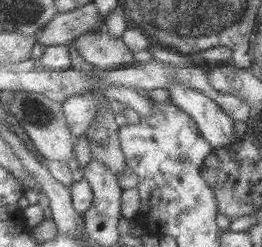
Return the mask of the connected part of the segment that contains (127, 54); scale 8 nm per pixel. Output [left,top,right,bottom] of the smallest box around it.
[72,32,135,71]

